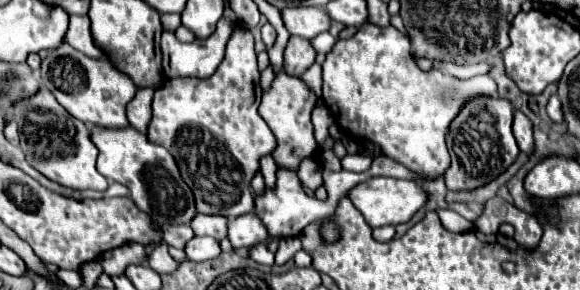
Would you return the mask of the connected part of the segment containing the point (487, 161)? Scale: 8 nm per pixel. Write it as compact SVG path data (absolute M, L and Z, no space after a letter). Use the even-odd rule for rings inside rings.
M475 98L475 102L467 102L467 106L463 108L463 114L459 114L459 118L455 118L455 122L453 122L453 124L451 124L451 128L449 128L449 140L447 140L447 146L449 146L449 152L451 152L451 168L449 168L449 170L445 172L445 176L443 176L443 178L445 178L445 182L447 182L447 188L449 188L449 190L459 192L459 190L473 190L473 188L481 188L481 186L489 184L491 180L495 180L499 174L503 174L503 172L505 172L505 170L507 170L507 168L509 168L509 166L517 160L519 150L517 150L517 146L515 146L515 138L513 138L513 132L511 132L511 122L513 122L513 110L511 110L511 104L509 104L509 102L503 102L503 98ZM487 112L501 112L501 134L499 134L499 138L497 138L497 140L491 140L491 144L487 144L487 142L485 142L485 144L481 146L481 140L477 140L477 136L479 136L479 134L475 134L475 140L471 140L471 138L469 138L469 134L467 134L467 132L461 132L461 130L463 130L467 124L477 124L479 114L487 114Z

